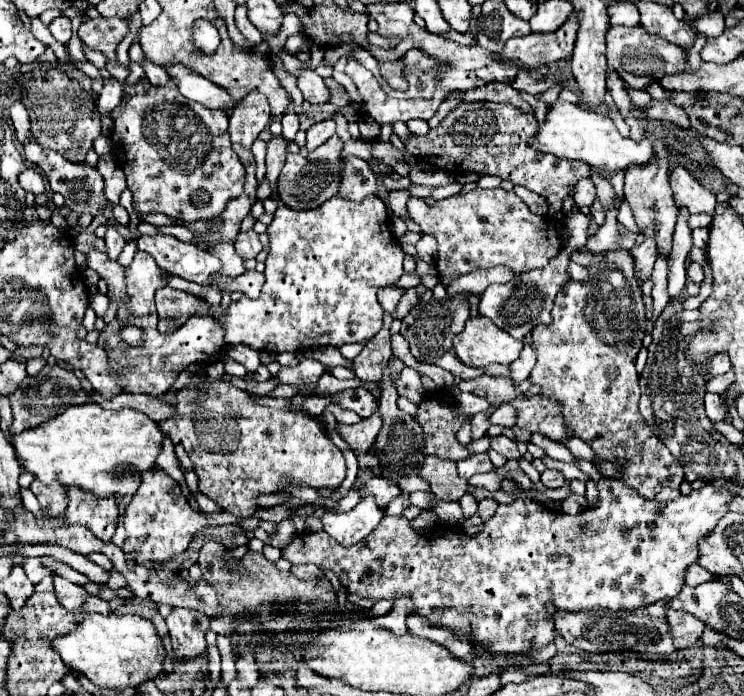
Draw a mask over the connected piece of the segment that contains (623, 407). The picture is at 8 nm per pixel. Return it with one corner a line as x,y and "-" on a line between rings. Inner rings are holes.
628,250
604,252
604,262
588,270
588,282
568,282
568,286
564,286
564,290
556,294
556,302
552,308
552,326
536,326
536,330
532,330
536,366
530,372
530,384
540,386
542,398
556,400
562,406
564,424
572,430
574,436
578,436
592,450
596,450
596,458
606,462
610,460
612,464
620,466
622,474
616,474
620,482
638,492
642,498
652,500
664,486
680,488
684,480
684,470
666,450
666,446
652,434
650,426
644,422
638,410
640,386
634,362
644,338
644,302
642,292
634,280
632,256
-
600,350
610,350
610,360

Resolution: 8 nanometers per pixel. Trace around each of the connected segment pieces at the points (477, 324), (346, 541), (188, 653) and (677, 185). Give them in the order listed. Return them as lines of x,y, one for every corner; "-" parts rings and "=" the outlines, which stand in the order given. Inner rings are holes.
474,316
466,322
464,332
456,336
454,352
466,364
484,368
488,364
510,366
522,352
524,342
500,330
492,320
=
368,494
348,512
326,512
322,516
322,524
324,532
328,532
342,546
352,546
372,534
382,518
382,508
378,508
374,496
=
172,608
166,618
172,648
176,650
178,658
192,660
198,658
206,648
206,632
210,628
210,618
196,610
186,608
=
676,166
670,172
672,198
678,208
686,208
690,214
708,214
716,216
716,196
702,188
684,166

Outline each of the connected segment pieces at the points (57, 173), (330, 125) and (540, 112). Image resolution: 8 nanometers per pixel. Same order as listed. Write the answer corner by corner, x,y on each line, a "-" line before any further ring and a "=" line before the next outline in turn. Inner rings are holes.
28,132
28,140
24,142
24,156
26,156
28,162
36,164
36,166
44,172
50,188
52,188
54,192
60,192
60,194
66,198
66,206
68,206
70,210
74,210
74,212
78,212
78,214
90,212
92,216
96,216
98,208
106,208
108,222
114,222
114,216
112,216
112,212
108,210
108,200
106,200
106,196
104,196
104,180
102,180
102,176
100,176
100,172
98,172
96,168
92,168
92,166
88,166
88,164
74,164
74,162
64,160
60,152
40,146
40,144
36,142
36,138
32,136
32,132
=
322,120
322,122
316,122
308,128
306,132
306,148
308,150
314,150
318,148
324,140
328,140
332,134
336,132
336,124
334,120
=
522,91
520,92
520,95
533,108
537,122
542,125
546,117
547,104
537,100
533,95
528,94
527,92

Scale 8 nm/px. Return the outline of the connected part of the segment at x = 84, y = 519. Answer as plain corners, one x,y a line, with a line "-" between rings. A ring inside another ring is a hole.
68,488
68,508
64,518
68,524
82,524
96,538
110,542
118,524
118,504
114,496
96,498
94,494

